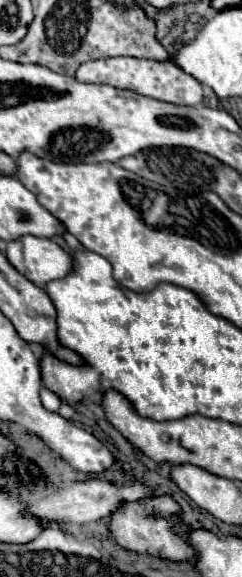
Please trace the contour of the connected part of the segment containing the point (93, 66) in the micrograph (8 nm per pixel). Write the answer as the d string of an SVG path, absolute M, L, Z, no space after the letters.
M107 57L87 61L77 69L75 75L85 83L105 83L119 89L133 89L145 97L153 97L159 101L175 103L175 105L199 105L203 101L203 89L197 79L179 69L173 61L153 61L153 59L137 59L137 57Z

